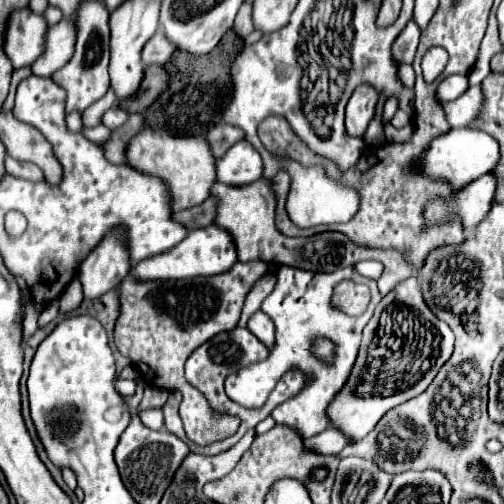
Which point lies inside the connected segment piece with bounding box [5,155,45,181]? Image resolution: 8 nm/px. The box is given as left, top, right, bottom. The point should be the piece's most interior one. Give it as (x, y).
(22, 169)

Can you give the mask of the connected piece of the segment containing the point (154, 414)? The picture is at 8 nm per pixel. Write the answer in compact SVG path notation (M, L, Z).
M149 409L147 413L143 413L141 421L143 421L145 427L155 429L155 431L157 431L157 429L163 429L163 425L165 425L165 421L163 421L163 411L161 411L161 409Z

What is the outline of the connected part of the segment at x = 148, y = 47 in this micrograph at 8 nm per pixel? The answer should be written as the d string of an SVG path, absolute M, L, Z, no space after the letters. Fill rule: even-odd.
M157 31L143 47L141 53L141 61L145 65L165 65L167 59L171 59L171 55L175 53L175 47L167 41L167 37L163 37L161 31Z

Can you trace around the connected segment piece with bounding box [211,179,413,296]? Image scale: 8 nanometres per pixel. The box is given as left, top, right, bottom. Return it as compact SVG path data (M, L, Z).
M255 181L251 185L243 187L229 187L223 183L215 183L211 187L211 197L217 199L217 215L213 225L225 229L231 239L235 241L237 249L237 261L249 262L253 259L263 259L267 263L279 263L279 265L291 265L301 267L307 271L335 271L349 267L361 259L373 259L379 261L385 269L381 273L381 295L387 295L403 277L409 277L413 273L413 267L405 261L403 253L397 249L381 249L371 251L371 247L359 247L341 233L325 233L319 237L285 237L275 227L275 195L269 181Z

